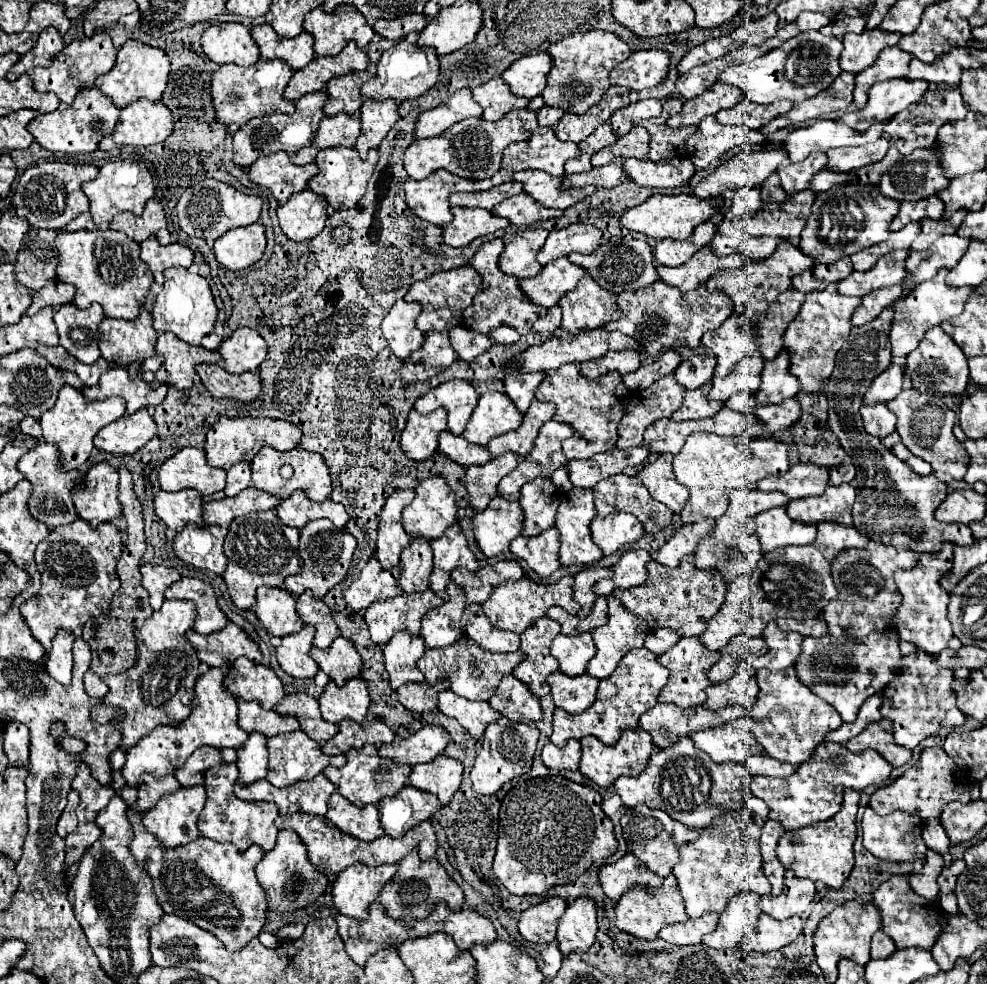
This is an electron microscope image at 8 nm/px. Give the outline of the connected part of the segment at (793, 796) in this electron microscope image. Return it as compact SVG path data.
M820 743L812 751L810 759L802 763L790 777L778 779L778 777L756 775L752 781L752 793L764 799L766 805L770 807L768 819L780 821L784 829L802 829L834 817L840 811L844 787L862 791L866 785L888 779L890 771L892 771L892 765L888 765L886 759L876 751L852 753L844 745Z

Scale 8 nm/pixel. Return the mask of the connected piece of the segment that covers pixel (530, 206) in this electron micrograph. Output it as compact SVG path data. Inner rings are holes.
M526 193L514 195L514 197L506 199L504 203L498 203L492 209L492 213L496 213L498 217L510 219L510 223L514 223L514 225L532 225L532 223L542 221L542 219L562 217L560 209L546 209L544 205L540 205L538 201L534 201Z

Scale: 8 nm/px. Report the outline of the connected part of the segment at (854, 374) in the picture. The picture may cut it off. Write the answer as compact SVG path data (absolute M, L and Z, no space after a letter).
M892 305L886 307L874 321L864 327L852 327L844 347L836 355L836 367L826 383L828 397L828 427L838 437L842 449L856 465L856 503L852 509L854 527L866 533L870 539L894 545L912 547L916 553L938 551L942 541L966 543L966 525L962 523L940 523L934 519L936 507L946 499L948 485L936 475L918 475L910 465L898 459L892 449L882 445L882 437L868 435L862 427L860 405L866 391L868 379L874 379L892 361L888 335L892 327Z

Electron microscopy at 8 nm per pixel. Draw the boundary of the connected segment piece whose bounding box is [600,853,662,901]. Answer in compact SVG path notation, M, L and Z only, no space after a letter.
M626 853L616 863L608 863L600 869L600 883L604 893L610 899L618 901L620 895L634 887L636 883L644 887L658 887L662 883L662 877L644 867L644 863L640 863L636 855Z

